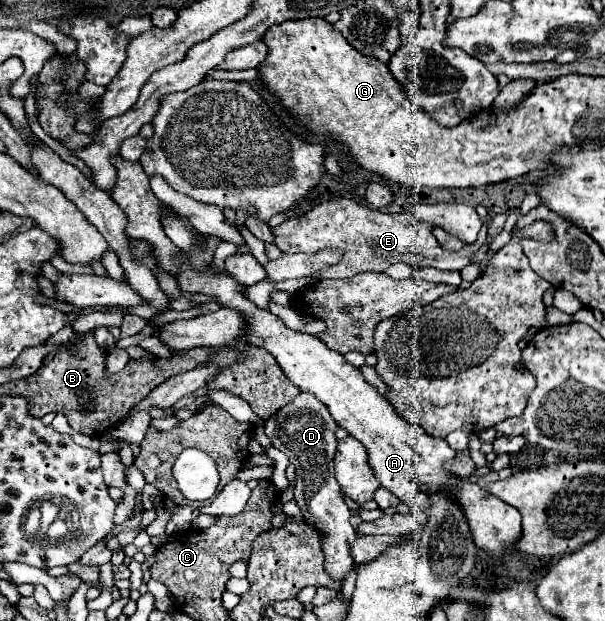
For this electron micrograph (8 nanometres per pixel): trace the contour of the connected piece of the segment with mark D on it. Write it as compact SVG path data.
M299 394L291 404L283 406L279 414L265 422L265 434L271 438L273 446L287 454L289 462L297 470L295 498L303 512L303 518L323 532L323 552L327 562L327 572L343 582L345 574L353 566L351 542L357 540L353 526L349 524L349 508L341 496L341 486L333 474L333 456L337 450L335 438L337 424L331 418L325 404L321 404L313 394Z

